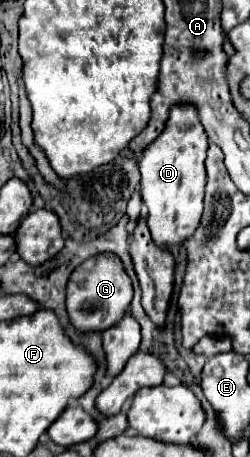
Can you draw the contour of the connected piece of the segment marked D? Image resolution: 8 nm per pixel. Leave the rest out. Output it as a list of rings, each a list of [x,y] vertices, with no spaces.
[[[177,102],[169,108],[169,118],[165,130],[141,152],[139,170],[141,170],[141,198],[147,206],[147,224],[157,246],[173,248],[175,244],[191,236],[203,214],[203,188],[205,188],[205,152],[207,152],[207,134],[197,118],[197,106],[193,102]]]

